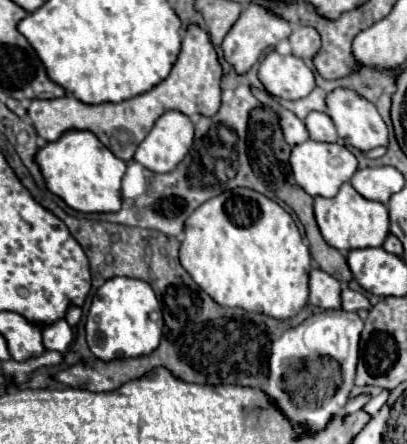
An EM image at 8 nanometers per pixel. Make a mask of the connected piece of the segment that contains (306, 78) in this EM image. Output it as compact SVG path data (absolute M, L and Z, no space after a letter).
M272 50L258 70L264 88L282 100L300 100L314 90L314 72L298 56L282 56Z

